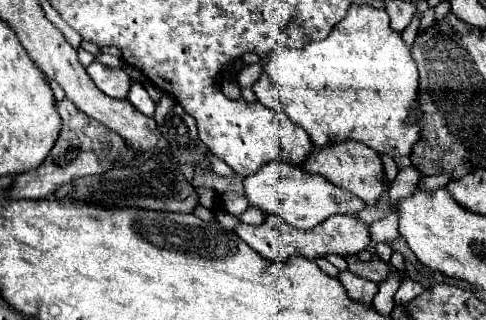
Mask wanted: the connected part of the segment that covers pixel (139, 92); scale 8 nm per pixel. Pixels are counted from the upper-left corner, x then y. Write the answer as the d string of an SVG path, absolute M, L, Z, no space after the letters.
M138 82L132 84L132 88L130 88L130 92L128 92L128 100L130 100L132 106L134 106L136 110L140 110L142 114L146 114L146 116L152 116L152 114L154 114L156 104L152 102L150 94L144 90L142 84L138 84Z

